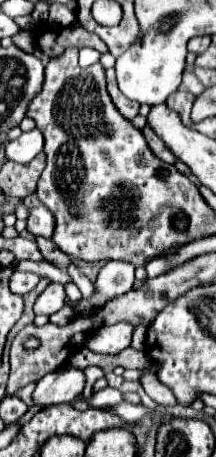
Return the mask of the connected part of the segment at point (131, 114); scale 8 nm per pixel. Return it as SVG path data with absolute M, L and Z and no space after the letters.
M115 68L107 70L107 90L109 90L109 96L113 100L113 104L117 106L117 110L125 116L125 118L135 118L139 114L139 104L127 100L127 96L123 96L123 92L119 92L117 84L115 84Z

